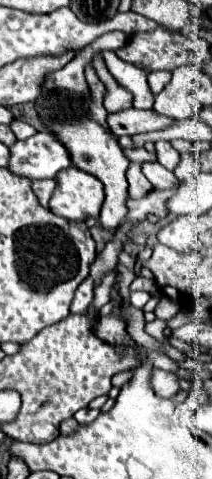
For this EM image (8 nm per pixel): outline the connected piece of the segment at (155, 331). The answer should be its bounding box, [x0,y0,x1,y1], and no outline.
[145,320,171,340]

